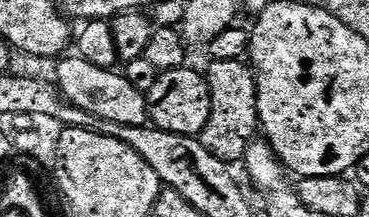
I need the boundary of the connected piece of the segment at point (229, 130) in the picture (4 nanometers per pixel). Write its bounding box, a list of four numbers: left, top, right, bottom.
[199,60,259,164]

